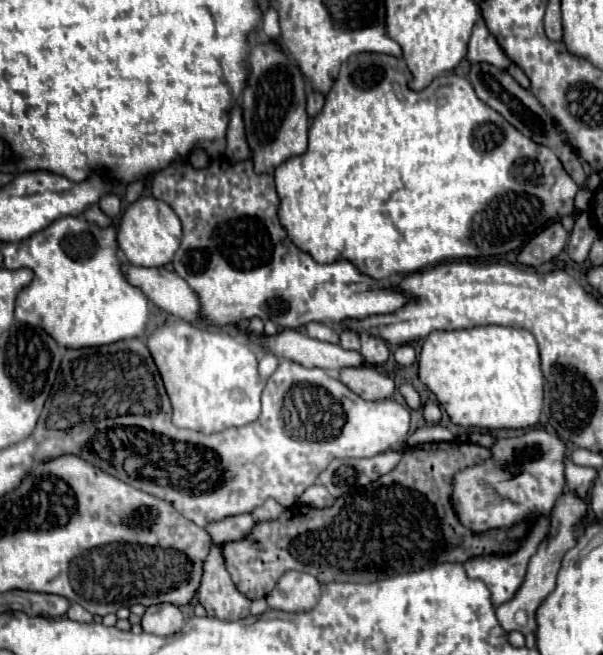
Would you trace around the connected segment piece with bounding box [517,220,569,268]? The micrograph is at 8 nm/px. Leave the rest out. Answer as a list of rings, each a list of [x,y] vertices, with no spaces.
[[[557,220],[553,222],[549,228],[545,228],[543,232],[539,232],[517,256],[519,264],[523,266],[541,266],[543,262],[553,260],[555,256],[561,254],[561,250],[565,248],[567,242],[567,230],[563,228],[563,224]]]

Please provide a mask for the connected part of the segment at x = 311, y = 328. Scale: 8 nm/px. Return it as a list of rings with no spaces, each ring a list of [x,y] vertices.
[[[309,322],[305,326],[305,332],[307,332],[309,338],[315,338],[315,340],[325,340],[325,342],[331,342],[331,344],[337,344],[339,342],[337,330],[333,330],[327,324],[321,324],[321,322]]]

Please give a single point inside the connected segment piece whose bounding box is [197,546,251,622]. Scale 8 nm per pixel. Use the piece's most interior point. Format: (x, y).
(218, 595)

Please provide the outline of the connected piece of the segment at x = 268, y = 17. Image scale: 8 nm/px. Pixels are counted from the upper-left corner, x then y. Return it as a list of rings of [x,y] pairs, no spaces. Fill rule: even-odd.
[[[269,8],[265,12],[265,16],[263,16],[263,30],[271,40],[273,38],[279,40],[279,16],[277,16],[277,12],[273,8]]]

